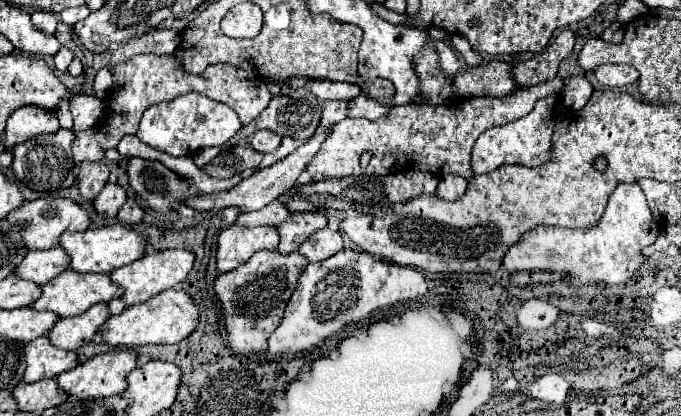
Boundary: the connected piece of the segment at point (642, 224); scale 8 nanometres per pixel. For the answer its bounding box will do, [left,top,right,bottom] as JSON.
[503,183,659,285]

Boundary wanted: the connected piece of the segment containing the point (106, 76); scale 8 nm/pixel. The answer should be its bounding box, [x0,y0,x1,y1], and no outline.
[95,69,111,95]

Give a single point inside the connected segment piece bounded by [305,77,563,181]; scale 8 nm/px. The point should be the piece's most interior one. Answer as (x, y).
(439, 139)

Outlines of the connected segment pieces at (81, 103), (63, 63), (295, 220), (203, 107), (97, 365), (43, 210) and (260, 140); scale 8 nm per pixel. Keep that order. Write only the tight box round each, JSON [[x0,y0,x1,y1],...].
[[70,93,106,131],[54,47,75,72],[277,213,327,255],[137,93,243,157],[57,349,139,399],[7,197,91,249],[251,129,281,153]]

